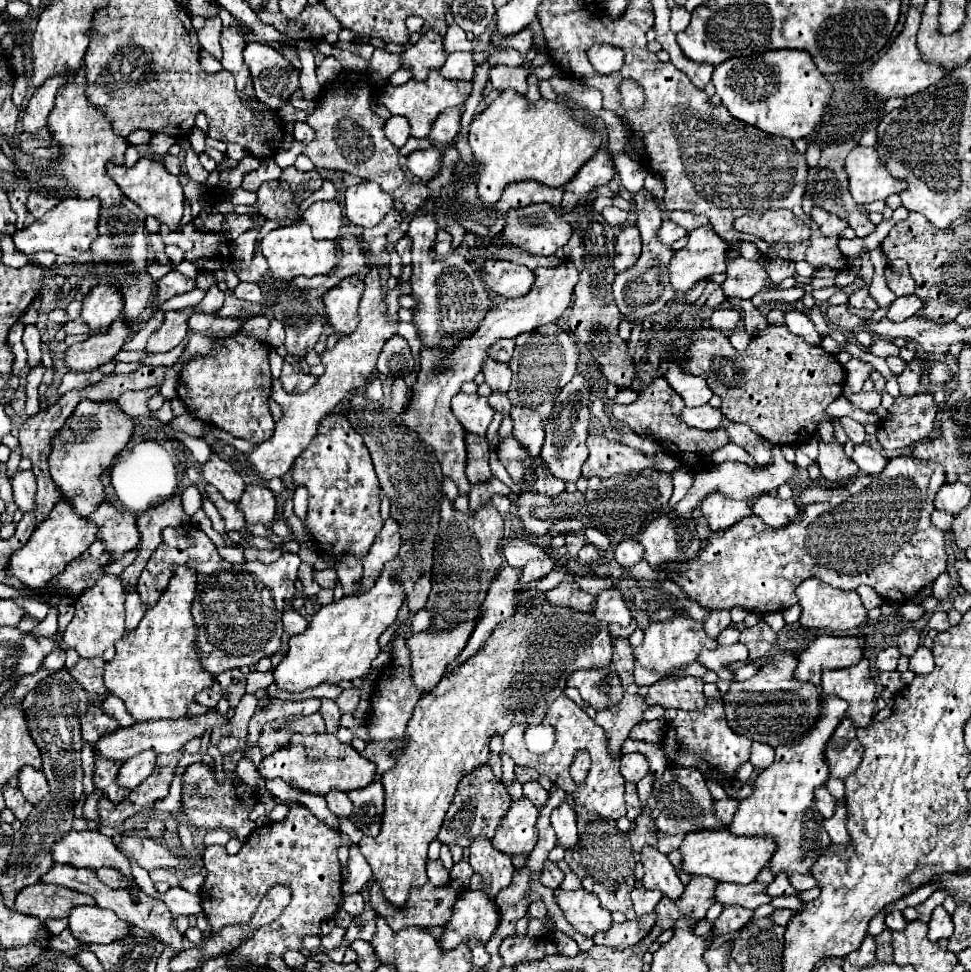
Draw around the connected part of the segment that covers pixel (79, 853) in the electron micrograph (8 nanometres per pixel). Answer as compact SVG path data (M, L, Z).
M68 831L54 847L50 855L56 863L66 863L72 867L112 867L132 881L128 859L114 847L112 839L98 831Z

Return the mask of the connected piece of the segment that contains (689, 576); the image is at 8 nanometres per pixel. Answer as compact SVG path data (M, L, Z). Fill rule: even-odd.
M910 451L892 457L886 469L878 475L856 475L846 485L826 487L826 485L808 485L800 493L800 511L798 517L784 527L766 527L756 515L740 519L736 525L726 531L712 533L710 543L694 557L694 561L672 561L664 567L652 567L646 559L640 559L630 569L622 569L620 563L610 561L604 565L582 565L576 559L560 559L562 567L570 573L562 573L552 569L544 579L522 585L518 595L520 599L530 599L532 595L546 593L556 587L556 583L570 577L608 577L612 581L636 579L636 581L674 581L686 593L688 599L696 601L704 609L732 609L744 607L750 613L772 613L788 609L796 603L796 587L810 577L818 577L824 583L852 591L860 585L870 585L878 591L878 595L886 597L886 601L908 603L912 597L930 581L946 571L946 549L944 549L944 533L930 521L934 511L934 495L938 487L946 483L944 467L932 461L920 461Z

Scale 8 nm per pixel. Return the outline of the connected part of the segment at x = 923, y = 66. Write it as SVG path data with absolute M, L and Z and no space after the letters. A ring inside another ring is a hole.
M910 7L908 17L906 17L906 25L904 31L894 39L894 43L890 45L890 49L884 53L884 57L872 65L872 69L868 73L862 75L864 87L868 91L874 91L880 99L890 99L890 97L910 97L914 93L924 91L926 87L934 85L936 81L940 81L944 77L944 71L940 65L932 65L926 63L922 59L922 55L918 53L918 45L916 45L916 33L920 27L920 19L922 19L922 7Z

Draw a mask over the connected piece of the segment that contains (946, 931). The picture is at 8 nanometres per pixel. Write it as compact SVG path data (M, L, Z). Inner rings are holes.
M938 905L938 907L932 911L932 917L930 917L928 927L930 927L930 929L928 929L928 939L930 939L930 941L950 939L952 933L954 933L952 915L950 915L942 905Z

